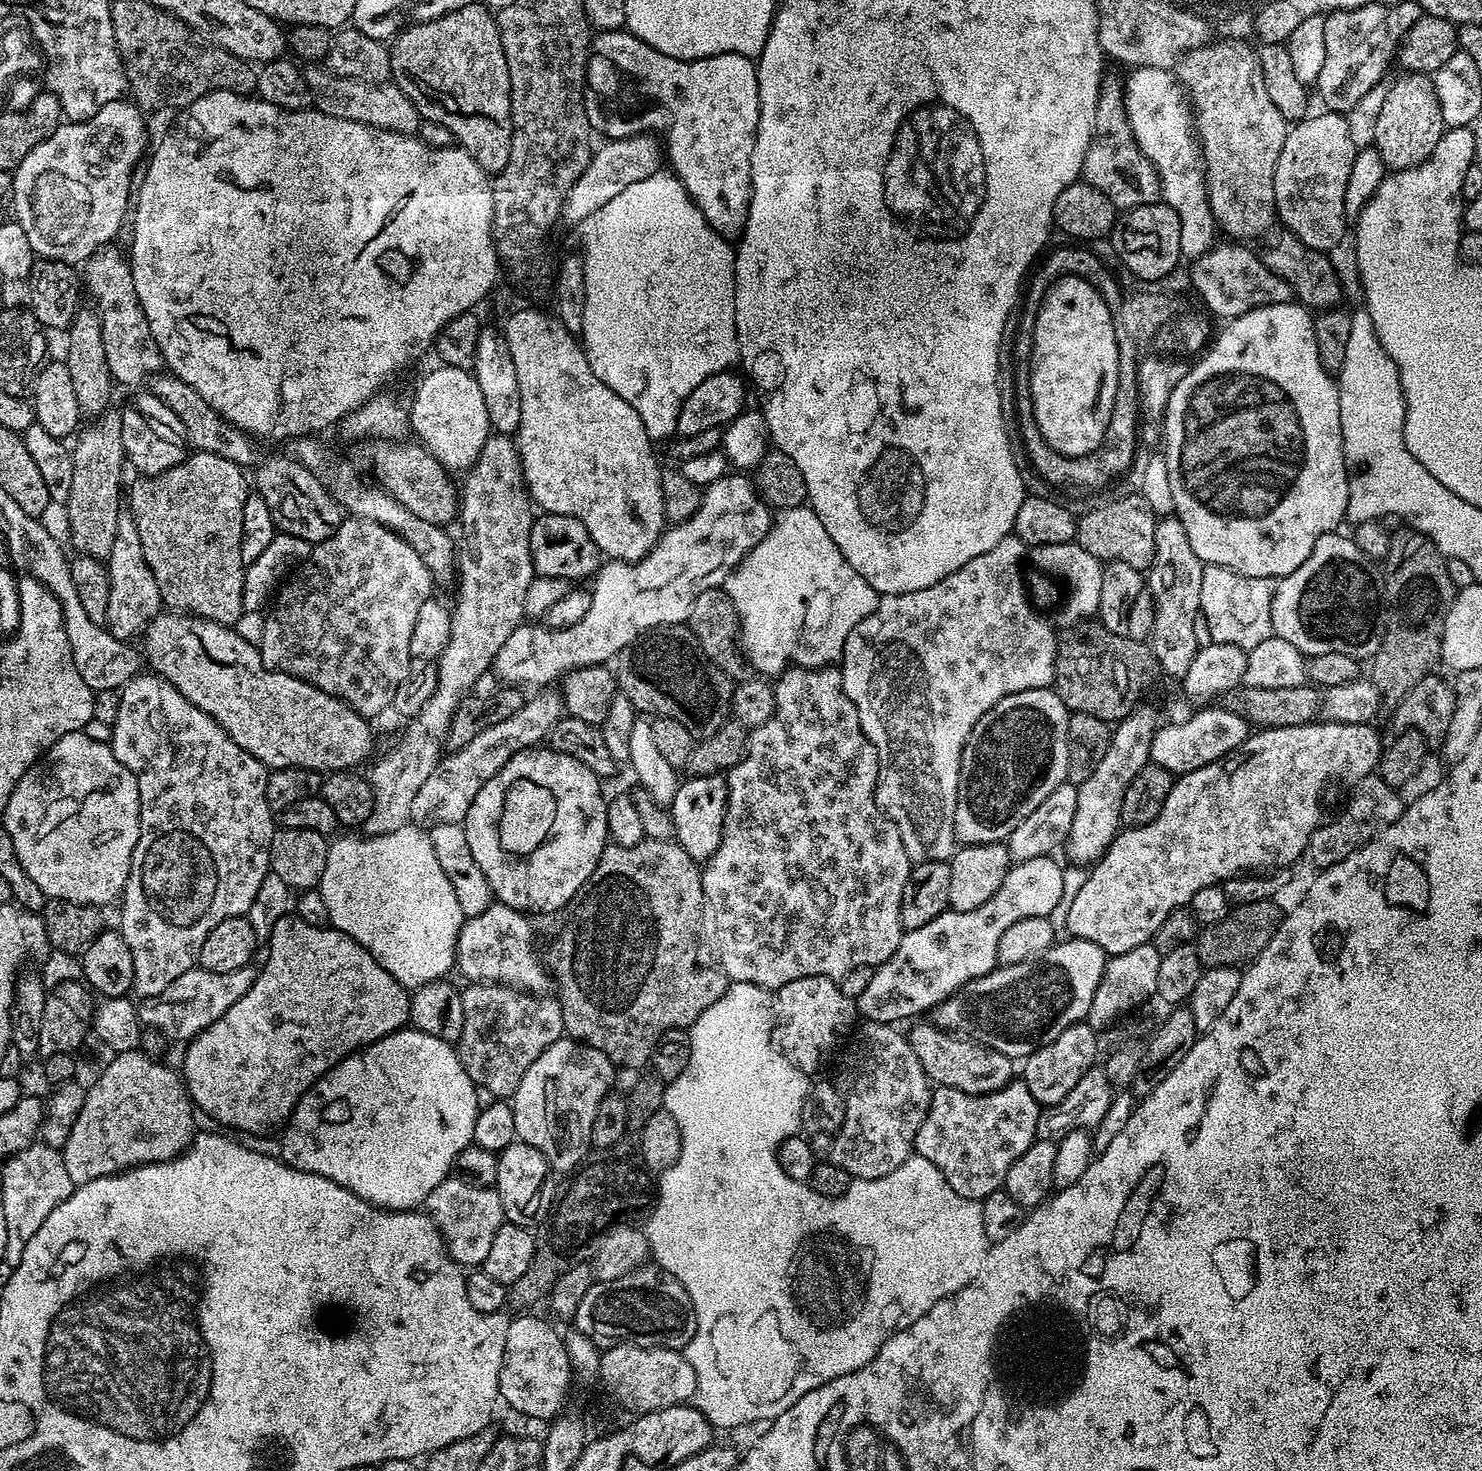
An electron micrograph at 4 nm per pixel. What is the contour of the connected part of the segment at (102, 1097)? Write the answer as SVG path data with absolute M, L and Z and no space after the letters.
M143 1051L118 1052L113 1060L103 1069L94 1086L84 1093L82 1114L74 1122L74 1130L70 1130L70 1138L62 1149L66 1170L70 1173L73 1185L79 1186L97 1180L103 1176L112 1176L116 1172L125 1172L127 1168L137 1168L140 1164L157 1164L174 1160L188 1151L192 1137L198 1131L196 1120L192 1117L194 1105L192 1097L182 1079L181 1073L153 1058Z

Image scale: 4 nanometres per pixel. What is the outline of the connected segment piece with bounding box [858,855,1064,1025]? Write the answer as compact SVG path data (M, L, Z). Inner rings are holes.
M1051 855L1039 856L1013 863L1008 869L1006 878L1002 878L1002 886L994 893L994 898L982 902L978 910L966 910L965 912L946 911L934 922L926 922L913 932L905 931L900 939L898 950L886 963L879 965L871 973L872 976L864 984L864 989L858 995L858 1012L861 1017L865 1016L872 1024L895 1025L896 1020L908 1020L920 1018L923 1014L931 1013L946 998L950 998L971 980L985 976L998 964L998 942L1002 934L1014 926L1014 922L1022 922L1022 918L1034 918L1035 916L1051 917L1054 906L1058 906L1058 898L1062 898L1062 882L1064 881L1064 868L1058 861L1052 860Z

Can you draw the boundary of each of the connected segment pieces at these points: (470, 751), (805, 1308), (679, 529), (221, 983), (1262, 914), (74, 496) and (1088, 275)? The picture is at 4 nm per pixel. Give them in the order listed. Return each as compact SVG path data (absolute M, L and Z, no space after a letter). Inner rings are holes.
M544 690L533 700L532 697L525 699L518 714L506 718L506 722L494 722L494 726L476 735L474 742L466 742L466 746L449 751L434 774L430 774L430 778L426 778L426 783L418 789L411 823L428 830L439 824L463 824L470 806L474 806L474 798L478 798L478 790L482 790L482 786L486 786L486 782L490 782L490 778L494 778L494 774L510 762L515 752L537 747L565 715L561 693L552 691L556 690Z
M729 983L726 994L722 994L722 998L718 998L718 1002L714 1002L714 1006L710 1006L710 1010L702 1013L692 1024L688 1032L692 1043L690 1066L686 1066L686 1070L682 1070L682 1074L670 1081L664 1090L663 1108L672 1112L674 1122L678 1122L682 1150L678 1162L659 1173L658 1195L646 1220L651 1259L665 1272L678 1278L678 1282L682 1282L696 1311L696 1333L687 1346L686 1357L697 1374L695 1407L700 1409L700 1413L716 1430L740 1428L743 1424L756 1424L759 1420L771 1422L787 1408L794 1406L798 1398L810 1394L810 1390L869 1364L894 1333L901 1332L922 1318L922 1314L926 1314L926 1310L930 1310L930 1306L942 1298L953 1296L966 1287L976 1277L978 1270L982 1270L982 1262L990 1247L982 1226L980 1201L962 1198L962 1194L958 1194L958 1190L946 1182L942 1170L921 1156L909 1156L902 1166L898 1166L898 1170L882 1178L853 1179L850 1190L838 1198L822 1198L822 1194L815 1192L807 1183L784 1173L776 1157L776 1149L786 1138L801 1131L800 1115L804 1100L808 1097L810 1080L773 1043L773 1021L768 1020L768 1000L764 996L767 996L765 989L757 984Z
M726 474L722 478L718 478L714 483L707 485L703 489L700 497L700 505L698 510L688 520L683 520L681 524L673 524L660 537L658 543L653 546L641 560L614 560L609 559L607 562L601 563L595 577L596 585L590 588L592 601L590 602L590 611L586 614L586 618L582 618L582 622L574 622L574 626L566 626L565 628L550 628L540 622L525 622L520 624L514 630L514 634L510 634L510 638L506 638L506 642L502 642L502 650L498 650L495 660L492 661L491 671L497 672L501 676L503 683L508 686L525 686L524 684L544 684L540 686L552 686L565 676L567 672L572 672L576 668L590 668L593 666L604 666L613 658L620 655L624 649L630 647L635 640L639 640L645 632L651 632L653 628L666 628L669 624L682 624L687 621L691 614L691 607L694 606L695 599L698 598L703 591L711 588L719 588L727 580L728 576L737 568L744 559L750 554L750 550L754 550L754 546L758 546L758 542L762 542L762 538L766 538L766 534L773 526L774 512L770 505L760 496L756 489L755 483L751 479L748 480L747 475L736 474L740 476L732 476Z
M253 965L230 971L210 971L194 967L166 986L162 994L141 1001L139 1019L143 1025L155 1029L170 1039L187 1042L217 1021L256 981Z
M1271 898L1235 905L1222 922L1207 925L1194 941L1201 964L1205 968L1240 968L1251 964L1258 954L1262 954L1262 950L1266 950L1280 925L1282 911L1275 902Z
M109 410L95 417L89 424L92 425L79 433L80 441L72 448L74 483L70 485L70 498L66 505L68 532L72 535L72 544L79 555L107 561L114 547L114 534L118 534L118 514L122 507L120 475L126 469L122 418L119 411Z
M1072 247L1076 248L1056 248L1052 253L1049 251L1047 255L1043 257L1043 260L1045 259L1044 265L1042 265L1040 269L1037 267L1035 271L1031 273L1030 279L1027 281L1026 295L1022 300L1022 308L1024 304L1024 313L1020 316L1020 333L1016 336L1017 342L1020 343L1016 348L1016 386L1021 392L1028 392L1030 388L1030 374L1032 373L1032 327L1036 324L1036 312L1040 309L1040 303L1044 301L1044 296L1048 292L1048 287L1055 282L1055 280L1061 280L1064 276L1083 276L1085 280L1091 280L1098 291L1104 295L1106 306L1111 312L1116 314L1120 311L1122 291L1120 292L1119 286L1116 285L1115 278L1108 273L1107 266L1088 249L1091 247Z

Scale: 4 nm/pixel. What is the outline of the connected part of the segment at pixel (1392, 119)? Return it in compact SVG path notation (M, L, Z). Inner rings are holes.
M1409 72L1401 77L1401 80L1393 82L1392 89L1385 94L1384 101L1376 112L1376 125L1372 128L1372 136L1376 139L1373 140L1374 147L1378 150L1378 154L1382 154L1382 162L1388 170L1417 168L1424 160L1429 160L1446 130L1432 76L1423 72Z

